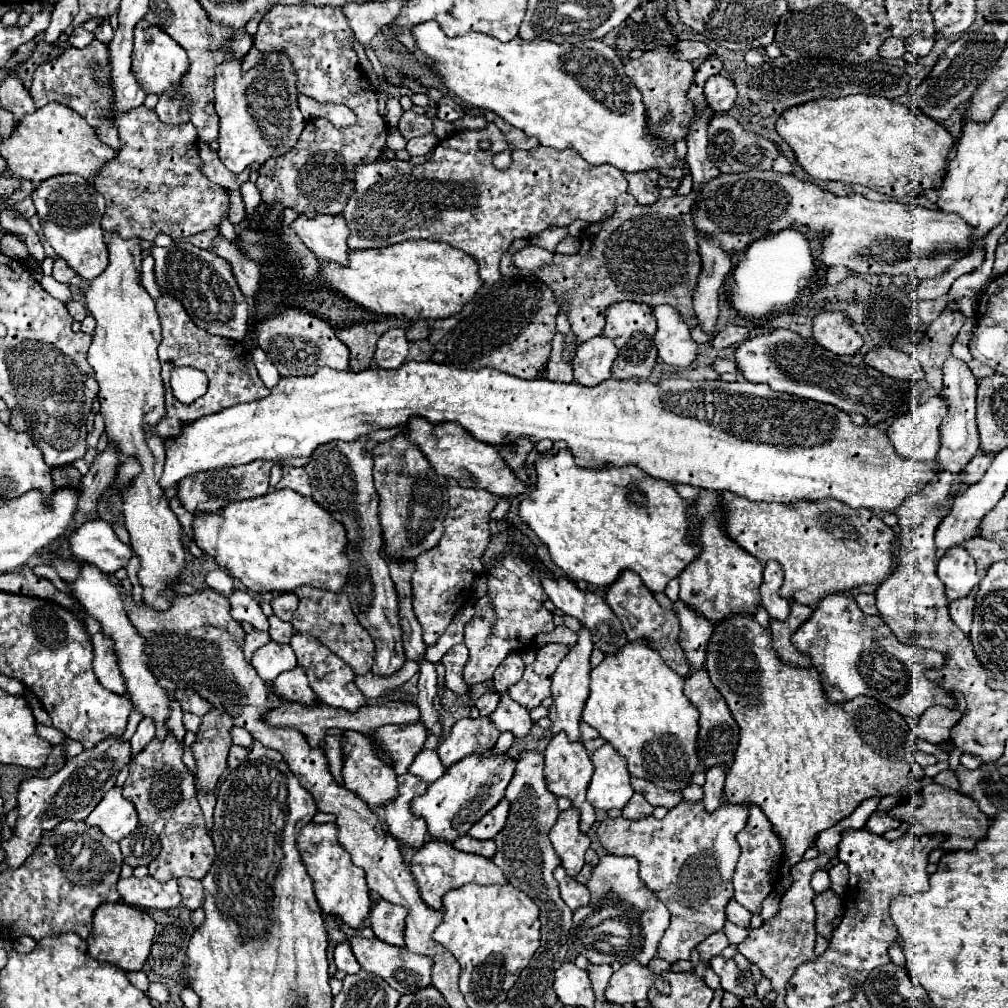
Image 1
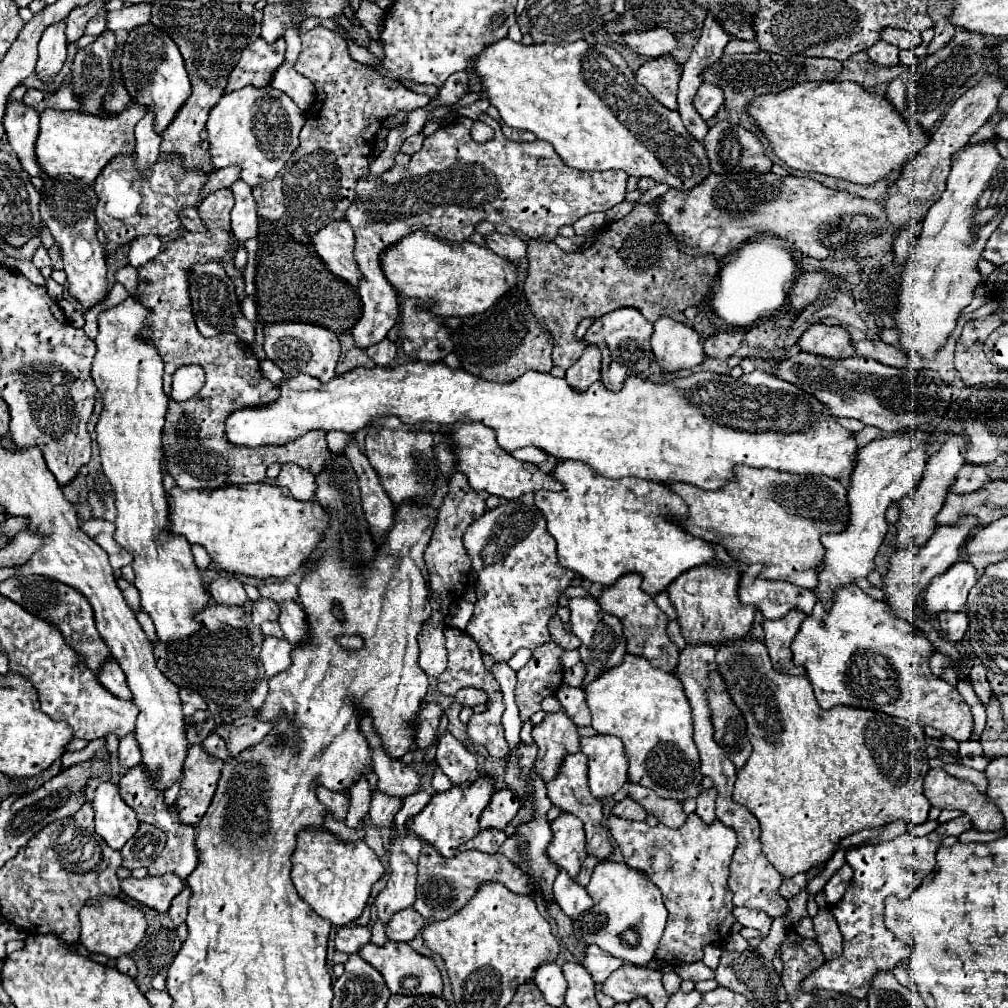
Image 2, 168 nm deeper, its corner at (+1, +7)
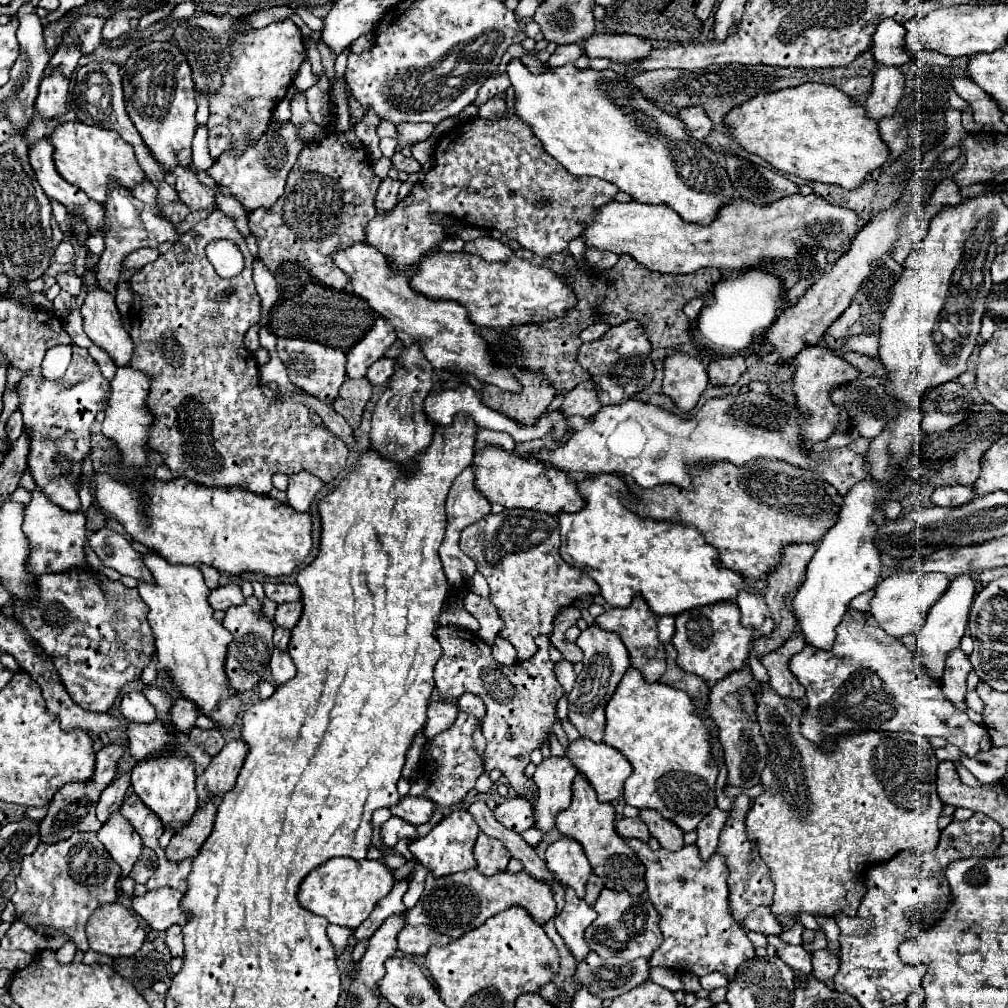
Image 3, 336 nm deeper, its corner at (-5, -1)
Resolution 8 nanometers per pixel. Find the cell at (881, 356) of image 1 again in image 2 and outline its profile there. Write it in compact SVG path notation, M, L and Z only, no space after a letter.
M861 339L855 343L855 355L861 357L871 357L883 365L891 365L891 367L905 367L907 365L907 355L893 347L887 345L879 339Z

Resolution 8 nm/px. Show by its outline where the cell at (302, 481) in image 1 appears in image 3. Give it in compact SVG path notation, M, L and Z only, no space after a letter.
M295 473L289 477L289 487L287 487L287 503L299 511L299 513L307 513L313 499L317 497L317 493L323 489L323 483L319 477L311 475L311 473Z

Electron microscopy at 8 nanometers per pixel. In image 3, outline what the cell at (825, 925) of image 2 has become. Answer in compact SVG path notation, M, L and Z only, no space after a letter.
M819 949L813 953L813 975L819 977L827 987L833 987L833 977L839 971L839 955L831 949Z

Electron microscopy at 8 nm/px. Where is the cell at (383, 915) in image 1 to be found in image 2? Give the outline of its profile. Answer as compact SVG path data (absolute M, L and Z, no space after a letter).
M403 909L391 917L387 925L387 937L391 941L409 943L423 927L425 927L425 919L415 909Z

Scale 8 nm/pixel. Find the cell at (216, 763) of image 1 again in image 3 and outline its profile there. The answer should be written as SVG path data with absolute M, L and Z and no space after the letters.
M207 799L203 805L197 805L193 817L175 833L165 849L167 859L181 861L185 857L195 857L199 847L205 843L205 839L213 831L213 819L219 807L219 799Z

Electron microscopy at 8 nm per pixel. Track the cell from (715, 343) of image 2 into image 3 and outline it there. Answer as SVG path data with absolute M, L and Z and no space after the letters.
M741 355L717 357L707 367L709 381L713 385L735 385L743 371L745 371L745 357L741 357Z

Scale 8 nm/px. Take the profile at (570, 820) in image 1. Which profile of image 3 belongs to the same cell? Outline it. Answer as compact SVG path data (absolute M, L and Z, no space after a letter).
M559 837L555 843L549 845L545 853L547 867L555 871L557 879L573 887L579 897L585 895L585 883L591 877L591 865L587 863L587 857L583 855L583 847L569 837Z

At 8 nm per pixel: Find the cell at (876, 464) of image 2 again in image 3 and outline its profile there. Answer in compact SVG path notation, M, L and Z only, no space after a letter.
M891 475L895 483L883 483L873 477L855 483L845 495L845 505L839 513L839 521L821 539L817 553L807 565L807 577L799 591L795 593L795 617L799 619L799 629L805 633L809 645L819 649L831 649L835 643L835 627L841 623L853 597L875 589L881 573L881 553L875 545L877 533L887 521L885 513L877 503L887 501L887 497L899 493L907 485L907 475Z

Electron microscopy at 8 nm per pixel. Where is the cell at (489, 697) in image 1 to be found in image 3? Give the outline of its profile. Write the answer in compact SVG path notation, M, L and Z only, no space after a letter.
M463 693L463 695L457 699L457 705L459 705L459 709L461 709L463 713L473 715L473 717L477 717L477 719L483 719L483 715L485 715L485 705L483 705L483 701L481 701L477 695L473 695L473 693Z

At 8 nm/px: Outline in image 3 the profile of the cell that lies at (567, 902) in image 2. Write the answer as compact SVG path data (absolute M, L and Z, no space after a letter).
M567 887L565 889L565 907L555 917L555 927L577 961L583 961L589 955L589 945L587 945L583 933L593 923L595 917L597 917L595 909L591 905L587 905L583 899L579 899L575 895L575 891L571 891L571 887Z

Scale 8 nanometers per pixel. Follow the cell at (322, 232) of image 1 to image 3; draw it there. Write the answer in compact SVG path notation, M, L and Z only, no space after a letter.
M355 243L347 249L337 251L333 255L333 261L349 277L353 293L363 297L371 309L375 309L379 315L389 319L391 325L395 325L397 337L403 341L405 347L419 345L433 369L449 373L473 373L477 379L493 383L505 391L519 391L519 383L511 373L493 367L493 361L487 355L487 343L483 343L483 339L475 331L475 325L469 323L467 309L463 305L459 305L457 301L433 301L411 291L405 273L391 275L391 271L387 271L387 261L383 259L383 255L379 255L379 251L375 251L375 247L367 243Z

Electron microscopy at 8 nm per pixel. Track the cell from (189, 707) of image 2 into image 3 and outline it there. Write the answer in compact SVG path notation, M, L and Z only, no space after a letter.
M177 699L175 701L175 707L171 711L171 723L179 731L183 731L183 733L191 731L195 727L197 717L199 717L199 709L191 701L187 701L187 699Z

